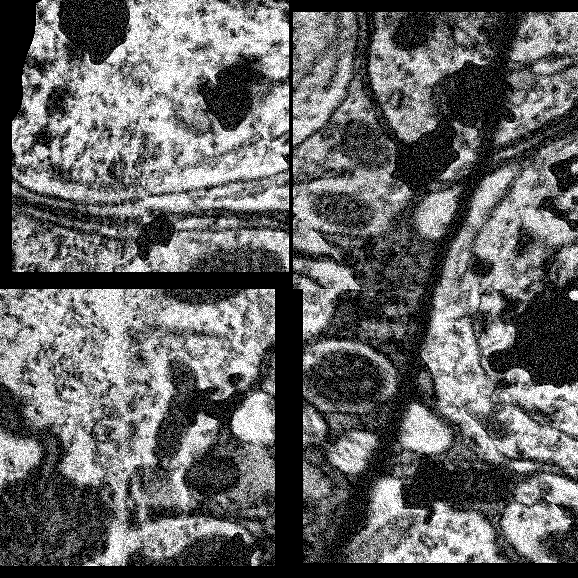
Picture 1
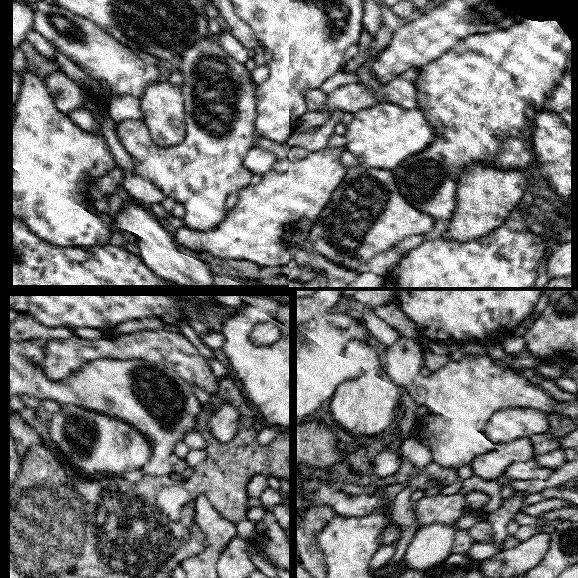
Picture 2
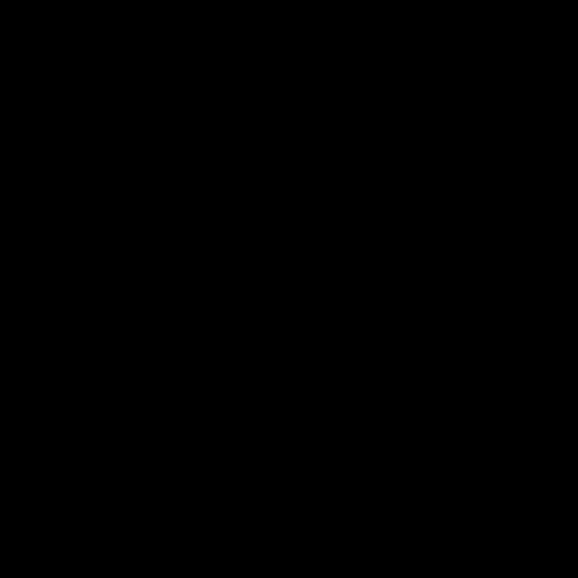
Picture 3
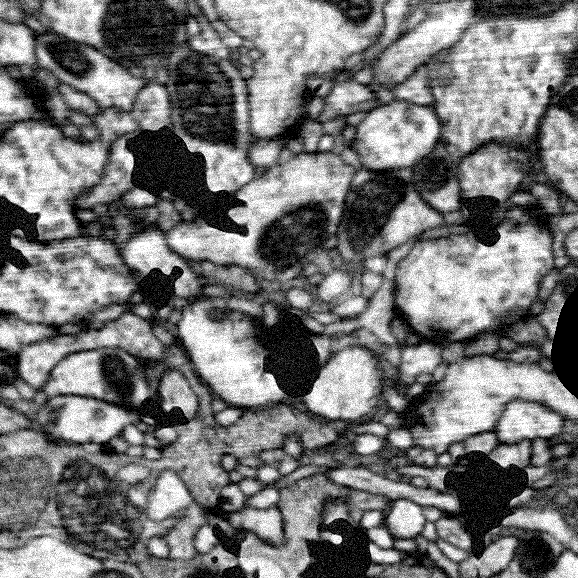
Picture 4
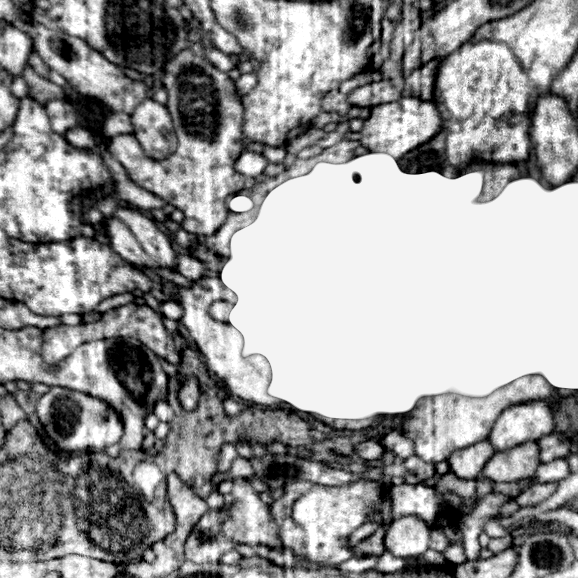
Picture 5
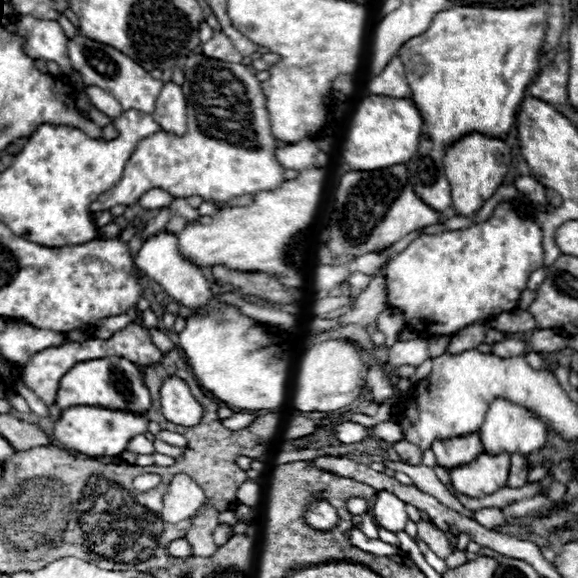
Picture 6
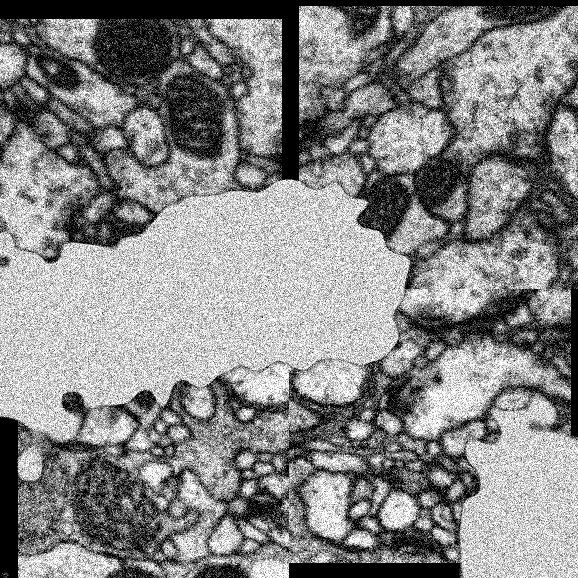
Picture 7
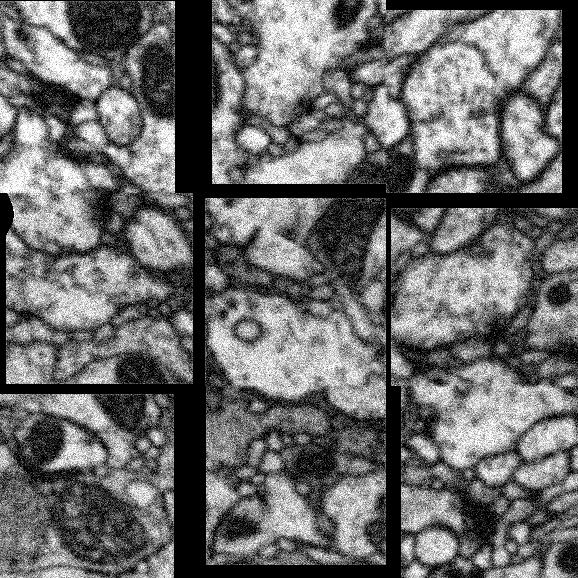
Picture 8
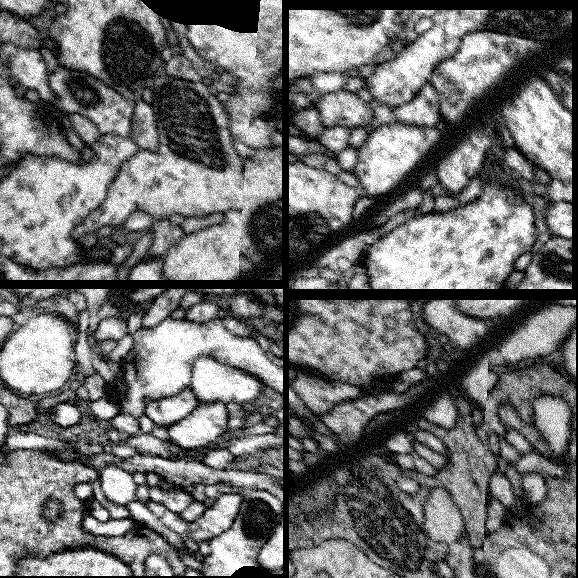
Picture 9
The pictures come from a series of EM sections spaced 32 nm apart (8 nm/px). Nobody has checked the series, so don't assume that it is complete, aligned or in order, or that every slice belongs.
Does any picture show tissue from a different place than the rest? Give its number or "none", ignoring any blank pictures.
1

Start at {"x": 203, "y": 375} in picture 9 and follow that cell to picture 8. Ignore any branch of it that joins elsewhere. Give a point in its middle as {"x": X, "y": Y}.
{"x": 547, "y": 437}

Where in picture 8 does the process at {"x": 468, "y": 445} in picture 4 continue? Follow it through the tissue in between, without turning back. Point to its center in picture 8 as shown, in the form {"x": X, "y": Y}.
{"x": 496, "y": 472}

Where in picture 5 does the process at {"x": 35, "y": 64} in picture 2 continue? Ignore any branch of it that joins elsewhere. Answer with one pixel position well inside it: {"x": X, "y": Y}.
{"x": 42, "y": 90}

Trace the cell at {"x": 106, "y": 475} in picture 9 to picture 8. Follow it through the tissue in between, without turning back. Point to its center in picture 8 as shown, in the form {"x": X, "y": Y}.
{"x": 436, "y": 548}

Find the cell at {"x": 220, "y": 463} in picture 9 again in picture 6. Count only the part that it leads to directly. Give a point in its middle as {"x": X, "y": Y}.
{"x": 487, "y": 519}

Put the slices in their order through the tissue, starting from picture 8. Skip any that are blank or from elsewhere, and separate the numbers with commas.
8, 5, 2, 7, 4, 6, 9

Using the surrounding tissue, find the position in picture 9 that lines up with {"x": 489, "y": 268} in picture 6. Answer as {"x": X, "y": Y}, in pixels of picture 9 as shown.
{"x": 477, "y": 252}

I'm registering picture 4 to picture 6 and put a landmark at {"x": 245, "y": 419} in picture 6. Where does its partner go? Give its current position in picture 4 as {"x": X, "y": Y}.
{"x": 234, "y": 415}

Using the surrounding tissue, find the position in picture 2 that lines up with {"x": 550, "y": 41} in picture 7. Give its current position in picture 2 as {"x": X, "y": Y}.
{"x": 526, "y": 49}

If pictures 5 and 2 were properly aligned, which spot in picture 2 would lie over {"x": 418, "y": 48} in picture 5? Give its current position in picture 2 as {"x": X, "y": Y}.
{"x": 396, "y": 54}

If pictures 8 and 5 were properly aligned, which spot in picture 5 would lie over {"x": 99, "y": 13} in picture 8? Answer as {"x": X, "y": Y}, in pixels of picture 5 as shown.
{"x": 135, "y": 27}

